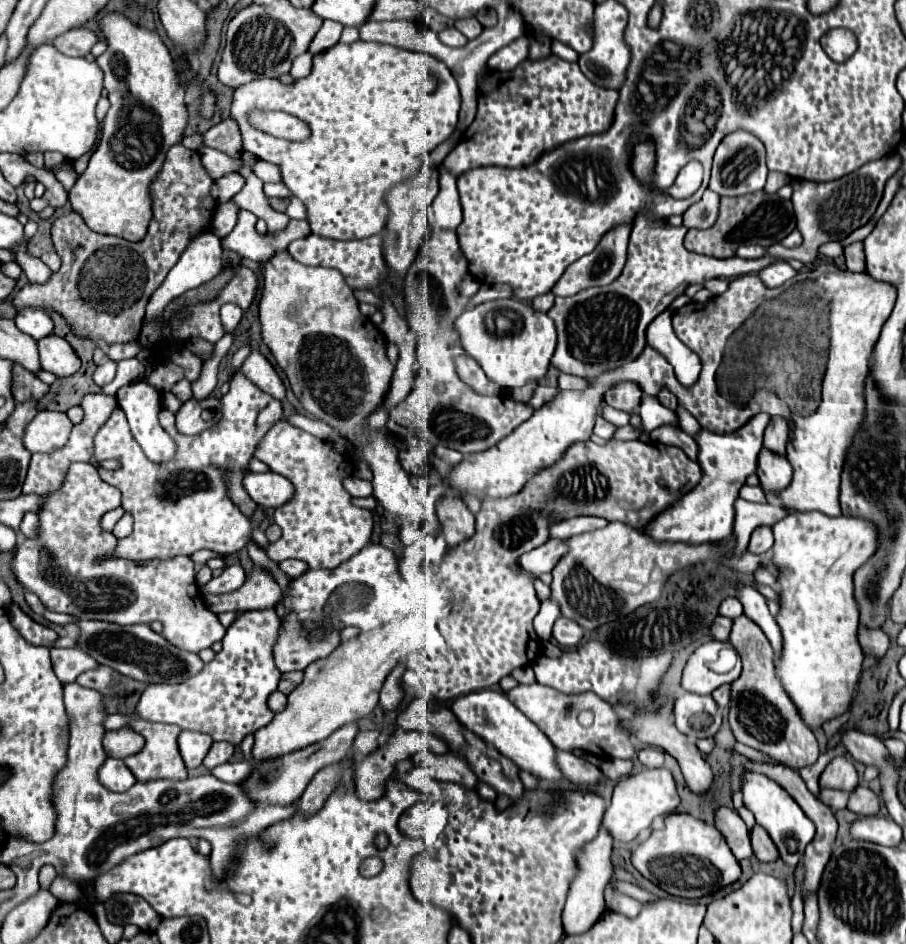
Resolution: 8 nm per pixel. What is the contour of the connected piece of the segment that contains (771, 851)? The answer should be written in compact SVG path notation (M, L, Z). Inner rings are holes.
M754 826L752 830L752 848L754 848L754 856L760 860L760 862L774 862L778 860L778 850L776 850L776 844L770 840L768 832L762 828L762 826Z

